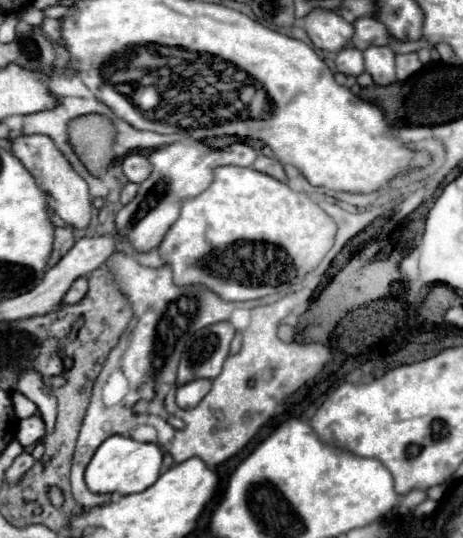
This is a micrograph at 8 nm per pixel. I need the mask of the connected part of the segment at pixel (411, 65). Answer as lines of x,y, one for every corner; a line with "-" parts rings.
415,52
411,54
397,54
397,80
407,80
417,70
421,70
421,62

